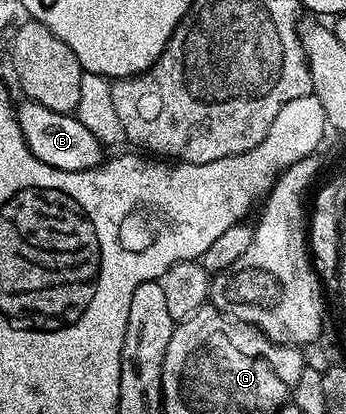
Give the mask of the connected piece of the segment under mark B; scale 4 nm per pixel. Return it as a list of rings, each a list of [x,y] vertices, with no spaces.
[[[30,100],[22,101],[21,104],[16,109],[16,118],[25,136],[26,146],[37,160],[62,171],[83,171],[102,165],[105,158],[102,143],[93,136],[89,128],[81,124],[76,115],[53,112]]]

